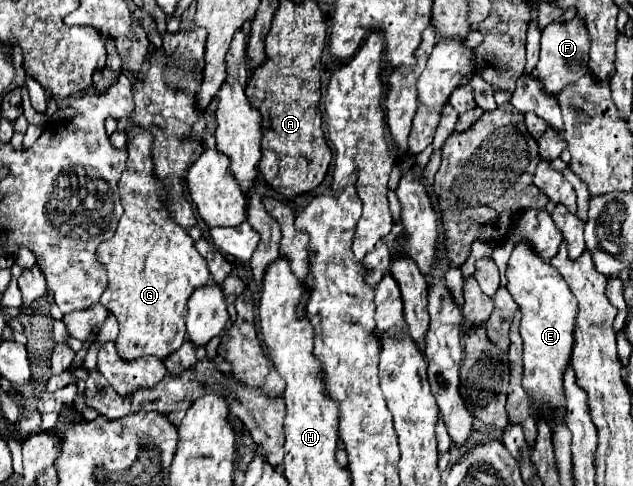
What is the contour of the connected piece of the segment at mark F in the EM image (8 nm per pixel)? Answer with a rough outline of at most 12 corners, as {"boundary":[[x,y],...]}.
{"boundary":[[584,20],[542,32],[536,80],[558,96],[588,72]]}

